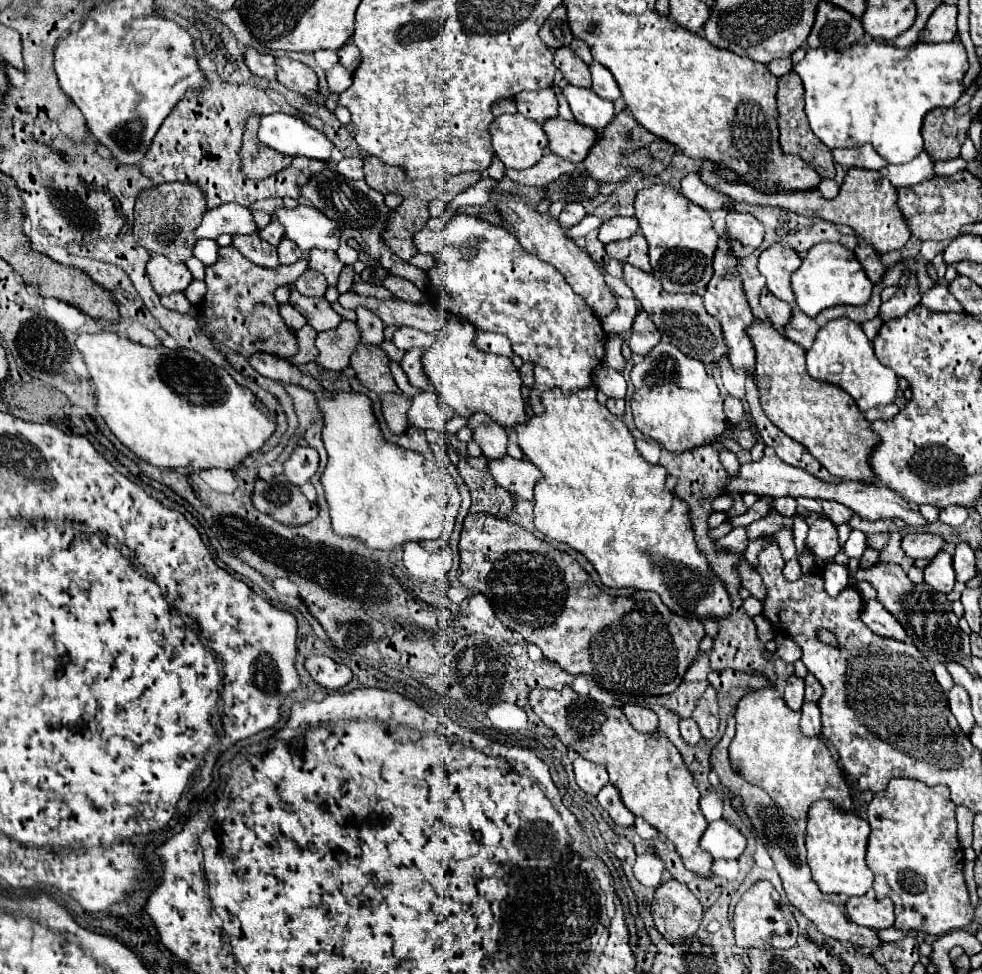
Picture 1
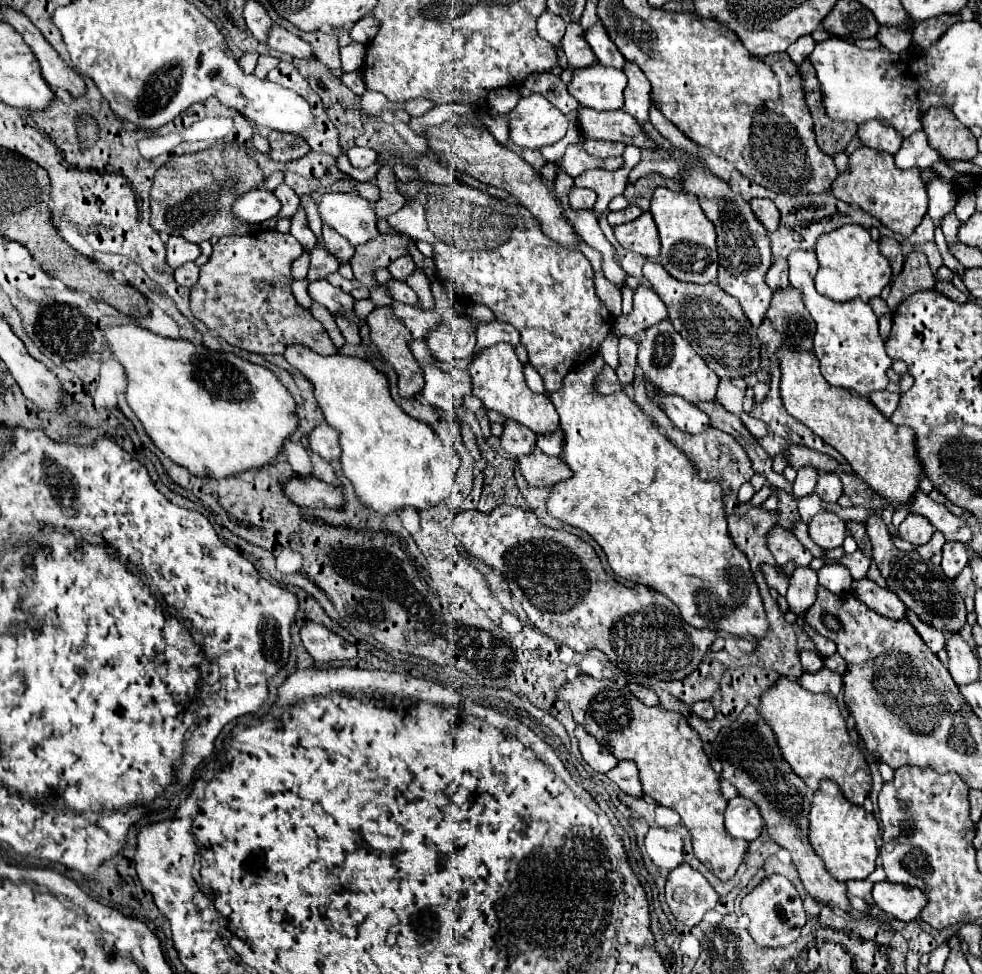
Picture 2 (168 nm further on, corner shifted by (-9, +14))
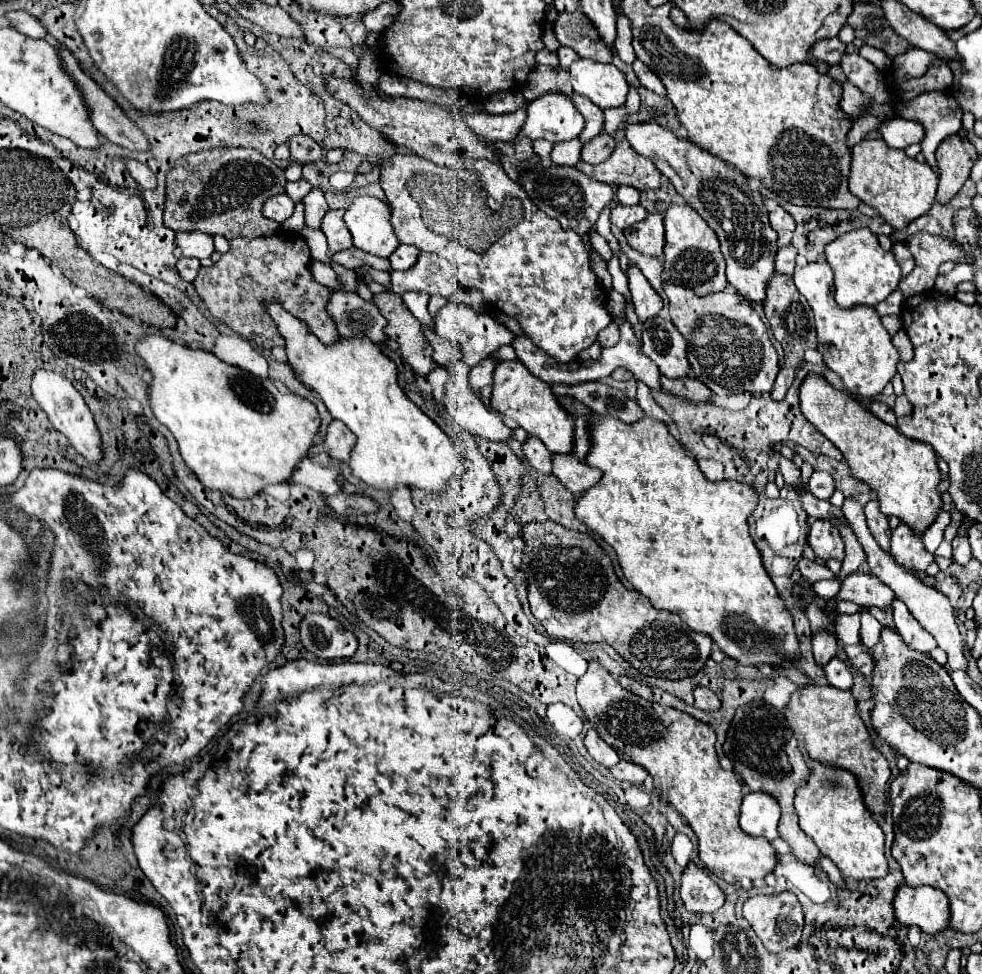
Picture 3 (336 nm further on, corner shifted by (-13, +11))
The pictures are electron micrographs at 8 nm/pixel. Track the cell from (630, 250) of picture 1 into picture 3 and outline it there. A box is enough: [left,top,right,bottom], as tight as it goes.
[625,213,665,257]

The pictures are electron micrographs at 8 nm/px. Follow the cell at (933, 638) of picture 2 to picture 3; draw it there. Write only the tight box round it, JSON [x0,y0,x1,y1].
[893,599,937,653]

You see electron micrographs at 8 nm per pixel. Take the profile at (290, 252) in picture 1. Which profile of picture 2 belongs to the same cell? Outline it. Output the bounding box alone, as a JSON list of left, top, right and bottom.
[291,206,317,252]

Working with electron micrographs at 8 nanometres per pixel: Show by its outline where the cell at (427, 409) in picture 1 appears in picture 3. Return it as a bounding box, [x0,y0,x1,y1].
[469,357,497,389]

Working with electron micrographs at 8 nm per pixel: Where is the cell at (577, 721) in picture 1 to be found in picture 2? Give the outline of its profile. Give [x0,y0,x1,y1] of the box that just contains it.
[559,674,749,882]

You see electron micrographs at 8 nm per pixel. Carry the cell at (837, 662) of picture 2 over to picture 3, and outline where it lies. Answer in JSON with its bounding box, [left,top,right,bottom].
[845,645,873,677]

